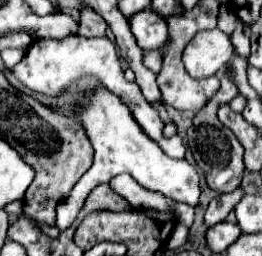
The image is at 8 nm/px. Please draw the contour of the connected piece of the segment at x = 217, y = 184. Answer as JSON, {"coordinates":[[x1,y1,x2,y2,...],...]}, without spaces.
{"coordinates":[[223,70,219,80,221,80,221,88,213,94,213,100,209,100,209,104,205,104,205,108,201,108,201,112,197,112,193,116,193,122,187,130,187,148,191,150,191,154,195,158,195,164,205,174,205,180,207,180,209,188,225,194,225,192,233,192,241,184,245,164,243,164,243,146,233,136,233,132,229,128,225,128,217,118,217,106,233,100,239,94,237,84,233,84,233,78,229,76,229,70]]}

